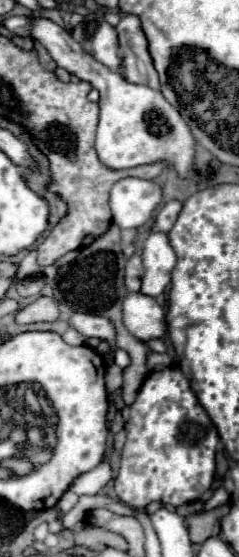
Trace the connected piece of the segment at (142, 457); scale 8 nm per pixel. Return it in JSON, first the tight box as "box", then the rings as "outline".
{"box":[114,367,220,509],"outline":[[[178,367],[152,371],[146,377],[130,407],[126,433],[120,469],[114,481],[116,495],[122,503],[134,509],[144,509],[150,501],[178,507],[196,501],[210,489],[216,469],[216,445],[220,439],[214,423],[190,389],[190,381]]]}

